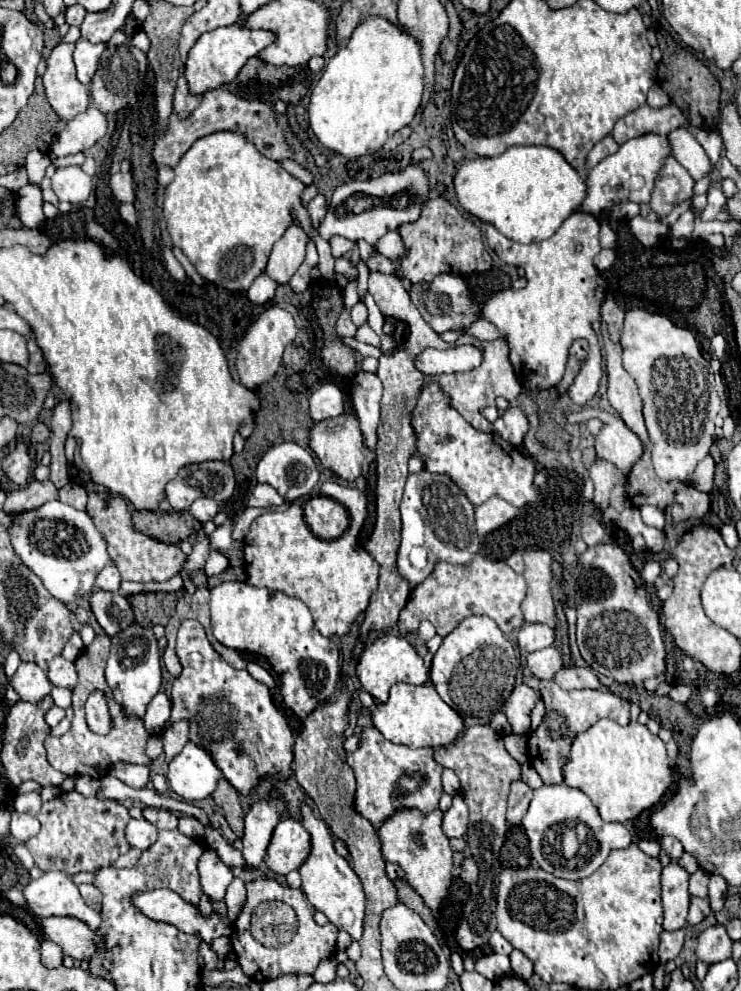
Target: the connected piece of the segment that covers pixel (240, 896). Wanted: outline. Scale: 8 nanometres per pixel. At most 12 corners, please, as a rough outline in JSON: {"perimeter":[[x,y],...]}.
{"perimeter":[[235,878],[229,884],[225,902],[233,922],[245,902],[245,884]]}

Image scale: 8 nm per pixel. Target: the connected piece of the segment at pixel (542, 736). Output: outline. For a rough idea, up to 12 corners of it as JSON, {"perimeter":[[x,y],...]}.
{"perimeter":[[541,680],[547,714],[529,736],[545,784],[561,784],[575,734],[601,718],[629,724],[609,690],[561,690]]}

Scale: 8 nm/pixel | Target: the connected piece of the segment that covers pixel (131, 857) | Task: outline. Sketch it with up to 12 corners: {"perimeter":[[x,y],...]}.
{"perimeter":[[131,848],[113,866],[131,868],[141,858],[143,850]]}

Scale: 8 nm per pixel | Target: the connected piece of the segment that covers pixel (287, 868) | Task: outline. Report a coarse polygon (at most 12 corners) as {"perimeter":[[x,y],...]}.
{"perimeter":[[283,818],[265,852],[275,874],[297,870],[309,854],[309,834]]}

